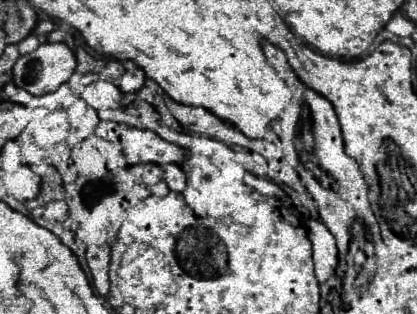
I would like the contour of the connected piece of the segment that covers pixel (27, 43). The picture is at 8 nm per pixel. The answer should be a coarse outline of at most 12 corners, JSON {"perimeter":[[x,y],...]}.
{"perimeter":[[30,33],[18,43],[20,53],[32,53],[40,39]]}

